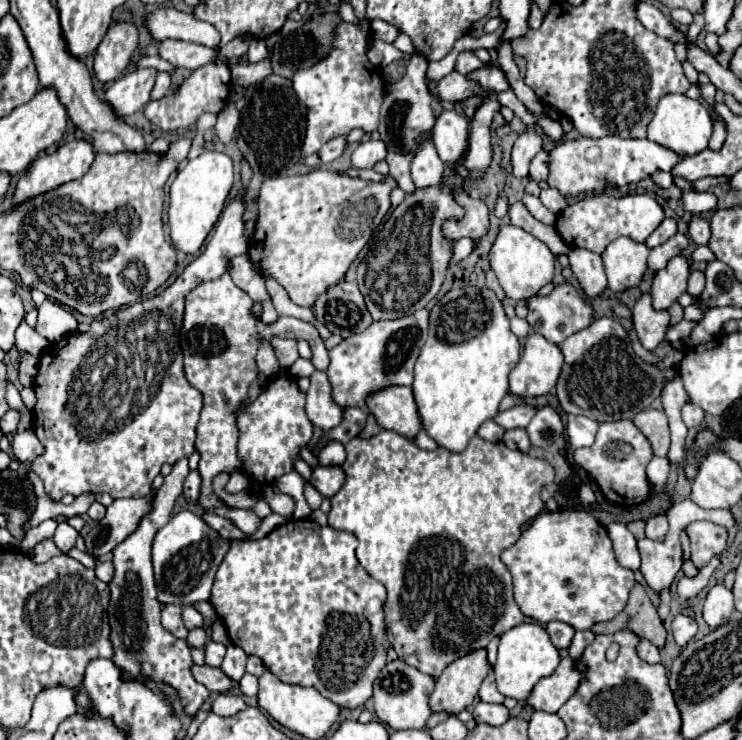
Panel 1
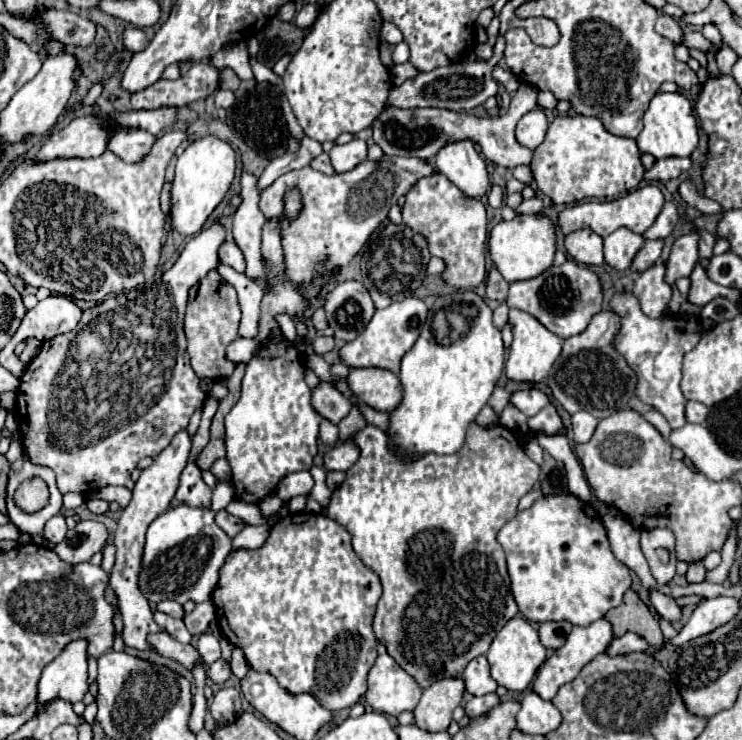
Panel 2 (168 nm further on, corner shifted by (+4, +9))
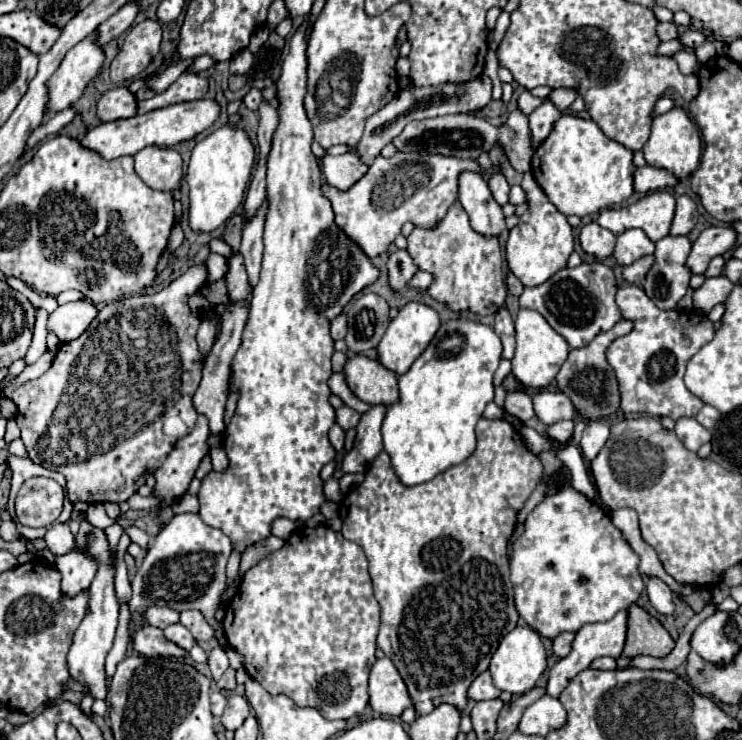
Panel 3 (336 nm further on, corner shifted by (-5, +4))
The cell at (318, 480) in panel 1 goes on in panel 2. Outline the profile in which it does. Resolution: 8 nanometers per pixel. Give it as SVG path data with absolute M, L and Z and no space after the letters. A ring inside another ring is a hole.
M348 439L344 443L334 445L324 455L324 469L326 471L348 471L358 459L358 447Z

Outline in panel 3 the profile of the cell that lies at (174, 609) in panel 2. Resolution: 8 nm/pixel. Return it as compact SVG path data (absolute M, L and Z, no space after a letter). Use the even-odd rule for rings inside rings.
M153 606L153 608L147 608L143 612L143 620L149 624L149 626L155 626L155 628L167 628L169 624L175 624L179 622L179 614L171 608L161 608L161 606Z

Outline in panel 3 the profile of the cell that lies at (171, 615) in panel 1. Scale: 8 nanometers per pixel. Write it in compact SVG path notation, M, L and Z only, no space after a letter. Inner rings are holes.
M171 624L171 626L167 626L167 628L163 630L163 634L165 634L167 640L171 640L173 644L177 644L177 646L183 648L183 650L191 650L191 646L195 644L191 632L189 632L185 626L181 626L181 624Z

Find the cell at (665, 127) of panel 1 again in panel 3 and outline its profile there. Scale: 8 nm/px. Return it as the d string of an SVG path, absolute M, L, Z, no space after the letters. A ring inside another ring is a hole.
M673 108L651 122L651 136L643 146L643 156L649 166L663 168L671 172L677 180L683 180L699 166L699 158L701 158L699 128L691 122L691 118L681 108Z

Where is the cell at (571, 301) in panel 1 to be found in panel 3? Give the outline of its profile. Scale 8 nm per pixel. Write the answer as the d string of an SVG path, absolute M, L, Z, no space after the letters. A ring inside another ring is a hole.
M583 262L577 268L563 268L545 284L535 288L525 288L519 296L521 308L533 308L549 320L551 328L557 328L565 340L569 340L571 348L583 348L597 334L607 332L617 324L623 316L615 304L617 280L613 270L605 262Z

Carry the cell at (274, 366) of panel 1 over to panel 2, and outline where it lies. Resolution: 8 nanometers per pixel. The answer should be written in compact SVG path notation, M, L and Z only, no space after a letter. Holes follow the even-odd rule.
M218 265L218 273L234 285L236 293L238 293L238 303L240 303L240 309L242 309L242 319L240 319L240 337L246 337L246 339L254 339L256 337L256 331L260 329L258 323L260 323L260 301L264 297L264 289L250 281L244 273L236 273L232 267L228 265Z

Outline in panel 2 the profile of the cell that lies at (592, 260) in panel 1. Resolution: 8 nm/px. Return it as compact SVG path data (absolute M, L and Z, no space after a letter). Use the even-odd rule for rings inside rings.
M582 229L582 231L574 231L566 237L564 241L568 255L582 265L602 265L604 257L602 257L602 237L598 237L594 231L590 229Z

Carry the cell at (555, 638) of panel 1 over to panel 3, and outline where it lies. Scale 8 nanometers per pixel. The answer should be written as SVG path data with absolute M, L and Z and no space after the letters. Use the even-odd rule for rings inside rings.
M563 632L563 634L559 634L559 636L553 640L553 652L555 652L559 658L565 658L565 656L571 652L573 638L575 638L573 632Z

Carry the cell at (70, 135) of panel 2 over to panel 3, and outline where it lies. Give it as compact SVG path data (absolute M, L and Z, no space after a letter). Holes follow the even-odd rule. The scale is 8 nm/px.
M209 98L193 100L189 104L171 104L169 108L153 110L143 116L137 114L137 116L125 118L125 120L103 122L101 126L97 126L85 134L81 144L89 150L99 152L107 160L113 160L113 158L125 156L125 154L137 154L145 146L175 146L179 142L191 140L197 134L205 132L219 118L219 112L221 112L219 102L209 100Z

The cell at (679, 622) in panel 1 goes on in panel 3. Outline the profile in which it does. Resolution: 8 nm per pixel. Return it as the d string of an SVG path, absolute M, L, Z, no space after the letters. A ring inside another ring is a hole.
M649 578L647 582L647 594L649 594L649 600L653 604L653 608L661 614L673 614L675 610L675 604L673 604L673 592L671 588L661 580L661 578Z

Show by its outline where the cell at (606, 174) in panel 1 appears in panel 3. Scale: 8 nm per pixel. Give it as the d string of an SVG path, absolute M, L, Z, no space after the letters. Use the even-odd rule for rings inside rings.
M563 114L551 134L535 148L531 172L549 202L565 216L589 216L619 206L633 194L633 152L607 138L593 120Z

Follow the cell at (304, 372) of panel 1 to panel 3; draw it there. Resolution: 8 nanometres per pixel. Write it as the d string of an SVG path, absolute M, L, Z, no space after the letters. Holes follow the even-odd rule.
M333 374L331 380L329 380L329 386L331 386L331 392L333 392L335 396L339 396L349 408L353 408L353 410L357 410L357 412L361 412L361 414L369 410L369 406L367 406L363 400L359 400L359 398L349 390L343 374Z

